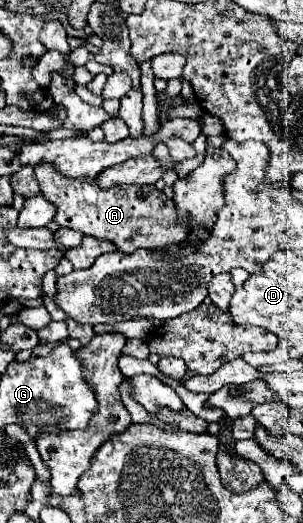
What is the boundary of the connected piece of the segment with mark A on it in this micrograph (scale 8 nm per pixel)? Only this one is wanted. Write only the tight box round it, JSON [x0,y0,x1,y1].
[36,167,190,253]

